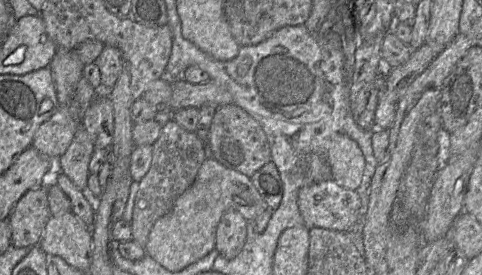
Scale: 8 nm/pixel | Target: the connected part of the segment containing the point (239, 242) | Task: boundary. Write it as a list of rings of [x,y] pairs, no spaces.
[[[226,211],[217,226],[215,249],[226,259],[235,258],[247,239],[248,221],[237,211]]]

